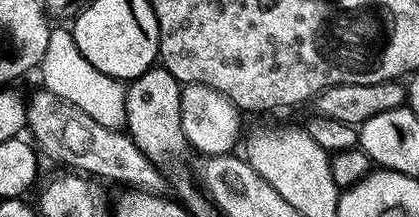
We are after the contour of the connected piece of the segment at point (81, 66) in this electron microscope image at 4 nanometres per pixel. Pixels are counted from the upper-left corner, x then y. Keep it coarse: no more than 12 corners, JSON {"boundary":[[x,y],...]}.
{"boundary":[[50,29],[47,91],[102,126],[126,123],[126,84],[80,54],[73,31]]}

